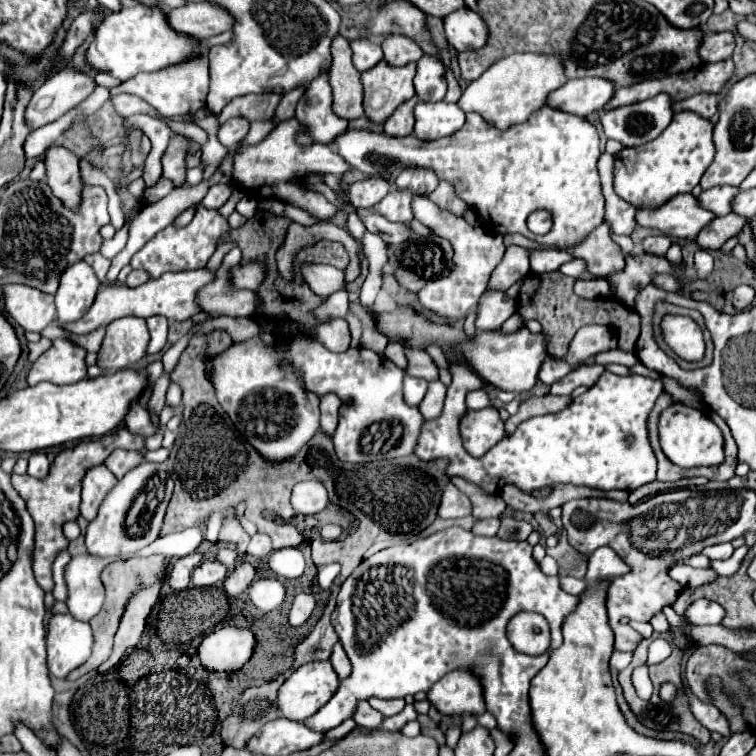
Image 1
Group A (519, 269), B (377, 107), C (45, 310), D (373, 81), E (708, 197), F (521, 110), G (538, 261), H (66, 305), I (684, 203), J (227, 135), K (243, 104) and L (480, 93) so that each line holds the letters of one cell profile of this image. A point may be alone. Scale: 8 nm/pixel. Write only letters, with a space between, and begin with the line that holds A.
A
B D
C
E
F L
G
H
I
J
K

